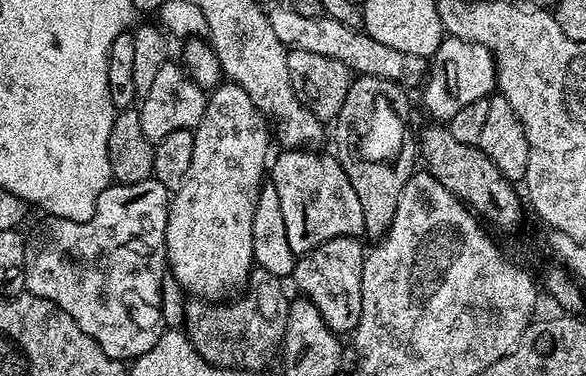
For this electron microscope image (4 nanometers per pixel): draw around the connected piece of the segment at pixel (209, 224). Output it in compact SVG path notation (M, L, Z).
M221 83L208 94L203 119L199 119L193 134L195 151L187 179L183 179L169 203L165 232L167 269L186 294L220 301L236 294L255 268L251 219L267 177L271 129L243 87Z

